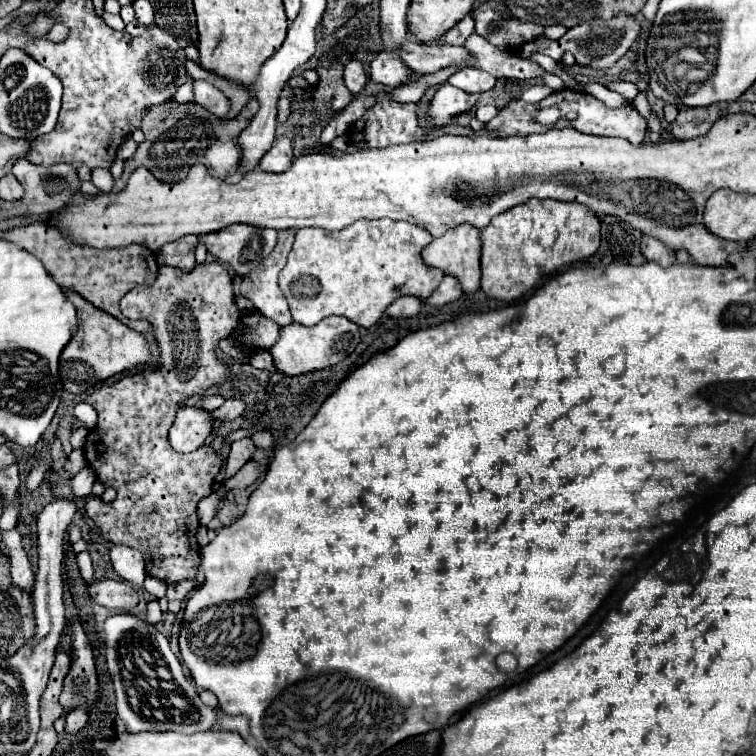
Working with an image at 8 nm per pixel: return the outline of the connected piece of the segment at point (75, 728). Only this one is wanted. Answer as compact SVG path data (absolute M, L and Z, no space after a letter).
M72 710L72 712L68 712L68 714L66 714L66 732L68 732L68 734L80 732L80 730L84 728L86 720L88 720L86 710Z

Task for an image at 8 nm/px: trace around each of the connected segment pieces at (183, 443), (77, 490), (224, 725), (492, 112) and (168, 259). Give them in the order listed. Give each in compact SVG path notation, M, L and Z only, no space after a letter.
M180 408L170 428L170 444L176 452L194 452L212 430L212 416L204 408Z
M86 464L72 480L70 480L70 488L72 488L72 494L76 498L82 498L82 496L88 496L90 490L92 490L92 484L96 480L96 472L90 468L90 464Z
M220 714L218 716L218 726L220 726L220 730L238 732L238 734L242 734L242 738L250 736L250 732L248 732L248 718L246 716L226 716L226 714Z
M484 104L484 106L478 106L478 110L476 110L476 118L484 124L490 122L496 114L498 114L498 108L494 104Z
M182 236L178 238L178 242L170 242L166 246L162 246L160 252L160 260L168 266L176 266L184 272L190 272L196 264L194 260L194 250L196 250L196 244L198 244L198 238L196 236Z

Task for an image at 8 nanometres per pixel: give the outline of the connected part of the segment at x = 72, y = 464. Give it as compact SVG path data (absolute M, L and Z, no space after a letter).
M72 450L72 454L68 456L68 462L66 462L66 470L68 470L70 474L76 474L84 464L86 464L84 450Z

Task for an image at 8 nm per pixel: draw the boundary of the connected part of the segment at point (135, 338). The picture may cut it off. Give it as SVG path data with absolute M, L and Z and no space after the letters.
M72 292L72 304L76 306L76 310L82 312L80 312L80 328L60 356L60 378L68 392L84 394L102 380L108 380L116 374L122 374L124 370L150 362L152 358L150 346L140 332L122 324L118 318L98 310L96 306L80 298L76 292Z

